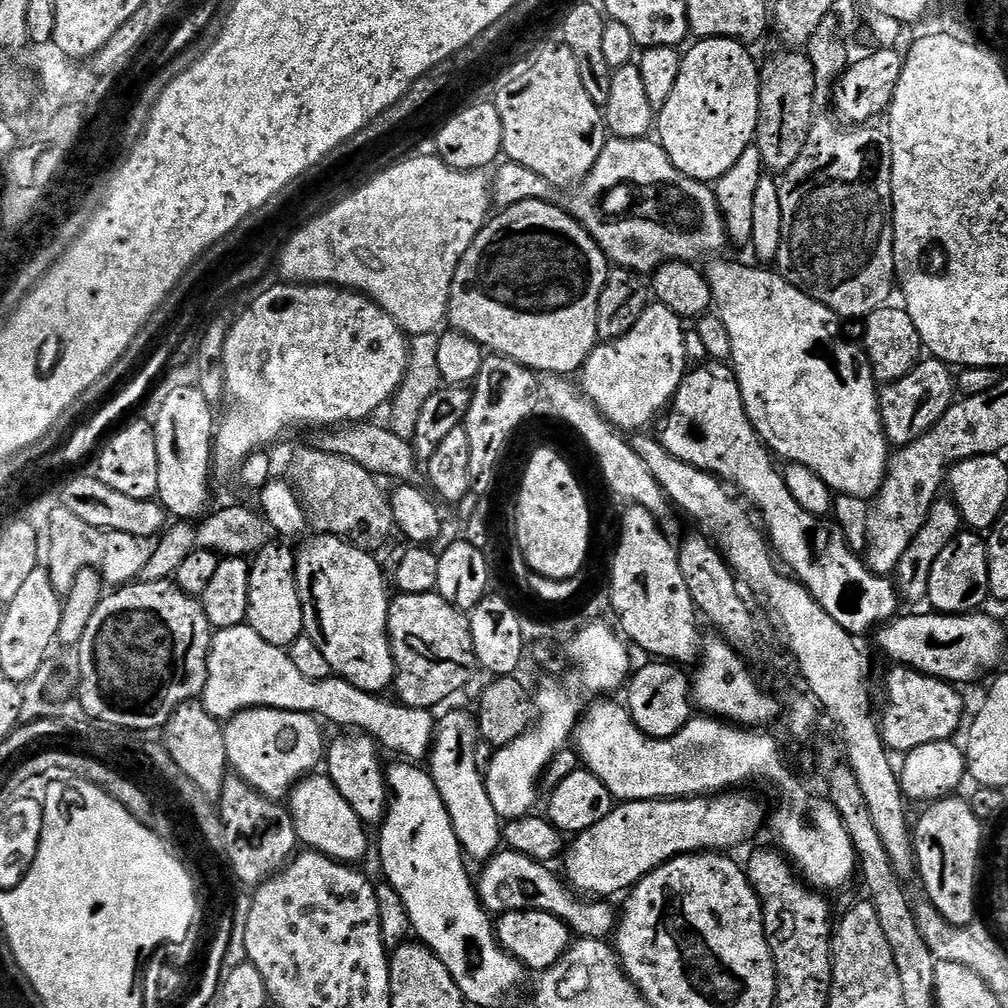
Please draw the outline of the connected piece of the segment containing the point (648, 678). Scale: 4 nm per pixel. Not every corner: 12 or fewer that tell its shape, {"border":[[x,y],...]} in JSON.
{"border":[[650,662],[627,681],[626,707],[664,740],[694,712],[685,669]]}

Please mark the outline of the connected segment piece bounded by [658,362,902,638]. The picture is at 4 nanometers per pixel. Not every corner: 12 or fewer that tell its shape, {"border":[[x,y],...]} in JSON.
{"border":[[727,363],[693,367],[667,452],[760,511],[767,543],[842,630],[897,615],[893,581],[790,498]]}

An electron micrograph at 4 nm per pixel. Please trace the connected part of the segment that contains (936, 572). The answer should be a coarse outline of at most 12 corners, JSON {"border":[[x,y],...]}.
{"border":[[961,530],[930,570],[927,603],[963,616],[989,603],[988,545]]}

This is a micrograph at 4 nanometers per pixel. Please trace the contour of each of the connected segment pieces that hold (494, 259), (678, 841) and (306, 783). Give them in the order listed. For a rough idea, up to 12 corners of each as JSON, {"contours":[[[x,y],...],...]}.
{"contours":[[[561,205],[497,211],[446,320],[537,374],[598,343],[610,261]],[[744,790],[625,800],[563,853],[613,898],[675,856],[727,853],[766,824]],[[326,774],[303,776],[286,807],[297,841],[355,865],[366,826]]]}

